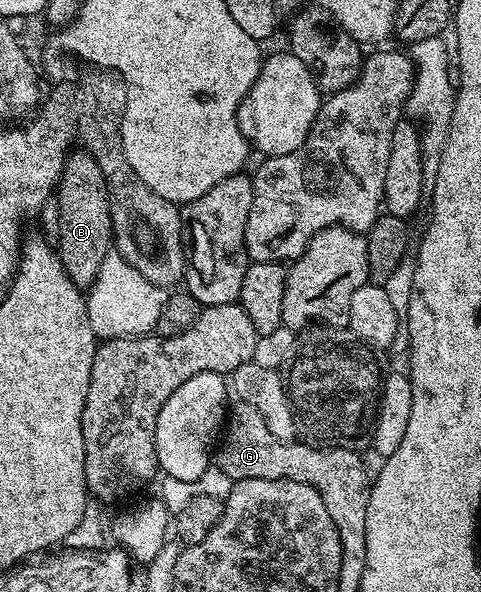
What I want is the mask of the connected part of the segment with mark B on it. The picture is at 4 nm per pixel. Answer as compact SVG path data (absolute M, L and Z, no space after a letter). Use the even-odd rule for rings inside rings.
M89 151L70 152L65 158L61 180L55 190L55 203L57 201L55 248L67 275L79 287L89 287L93 284L99 275L104 256L114 244L113 216L109 199L108 185L93 154Z

